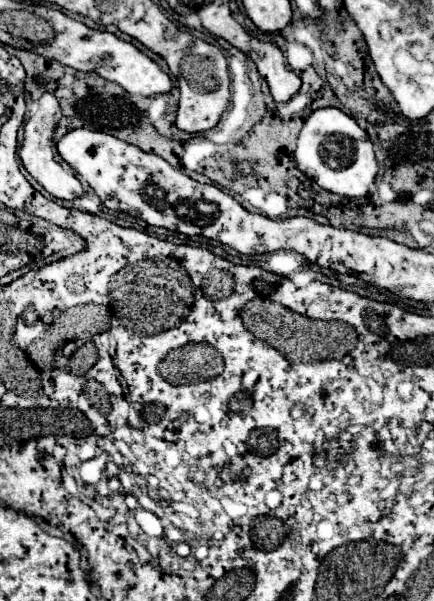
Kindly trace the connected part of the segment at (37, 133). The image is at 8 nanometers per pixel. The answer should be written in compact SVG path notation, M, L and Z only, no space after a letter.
M44 93L40 99L38 99L38 111L26 121L24 125L24 141L22 141L22 147L18 151L20 159L22 159L22 165L26 167L26 171L56 199L62 199L62 201L72 201L76 197L82 197L84 195L84 189L80 185L80 181L74 177L74 173L70 171L64 171L64 167L60 163L54 161L54 151L52 151L52 137L54 137L54 129L60 121L62 113L60 113L60 105L58 105L58 99L52 95L52 93Z

